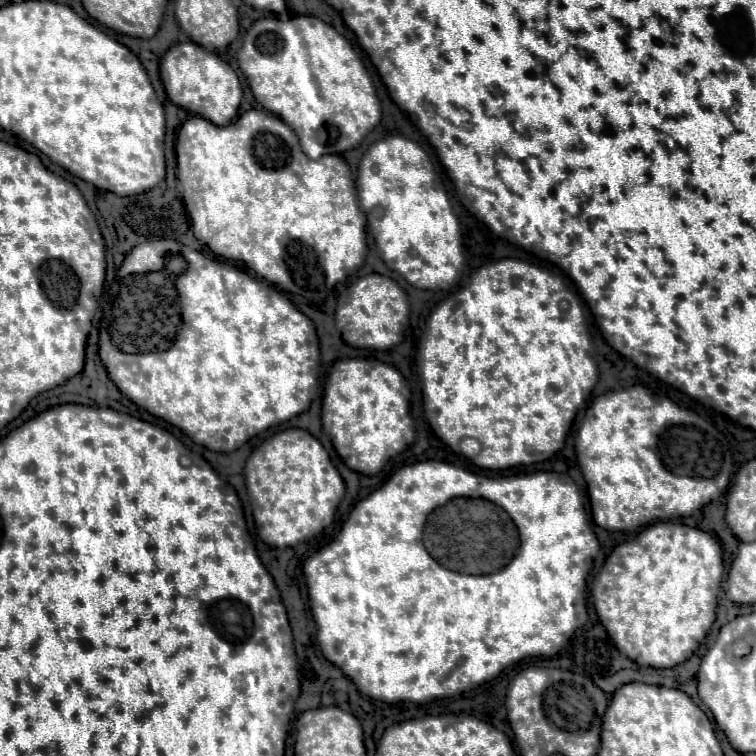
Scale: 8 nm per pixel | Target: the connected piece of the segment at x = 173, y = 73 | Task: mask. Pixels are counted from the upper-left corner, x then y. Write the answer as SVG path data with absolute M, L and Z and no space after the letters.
M192 41L176 43L166 51L160 63L160 79L164 83L168 99L174 105L184 107L216 125L228 125L238 115L242 87L234 69L216 53L210 53Z

